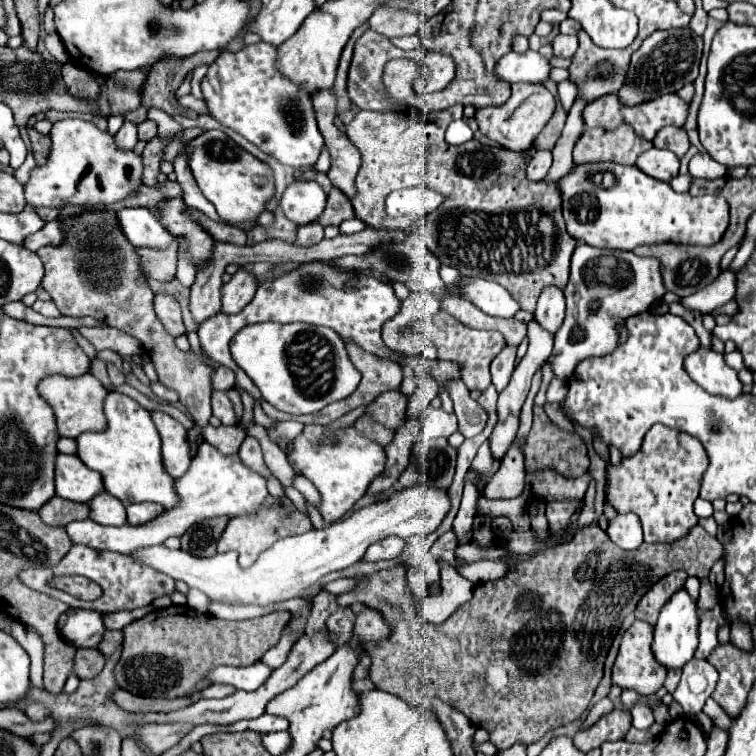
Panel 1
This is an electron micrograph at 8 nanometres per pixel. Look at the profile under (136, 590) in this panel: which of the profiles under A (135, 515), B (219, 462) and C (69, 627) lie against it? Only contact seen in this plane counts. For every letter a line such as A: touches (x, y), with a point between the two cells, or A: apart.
A: apart
B: touches (101, 550)
C: touches (88, 609)

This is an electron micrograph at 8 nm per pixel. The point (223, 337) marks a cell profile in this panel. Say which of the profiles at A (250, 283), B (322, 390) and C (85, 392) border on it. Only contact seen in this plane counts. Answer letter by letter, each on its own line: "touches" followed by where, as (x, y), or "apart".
A: touches (245, 306)
B: touches (279, 323)
C: apart

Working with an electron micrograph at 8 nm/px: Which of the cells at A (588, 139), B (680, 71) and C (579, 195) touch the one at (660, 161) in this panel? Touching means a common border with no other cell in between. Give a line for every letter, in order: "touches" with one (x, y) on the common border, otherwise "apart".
A: touches (642, 153)
B: apart
C: touches (650, 175)

